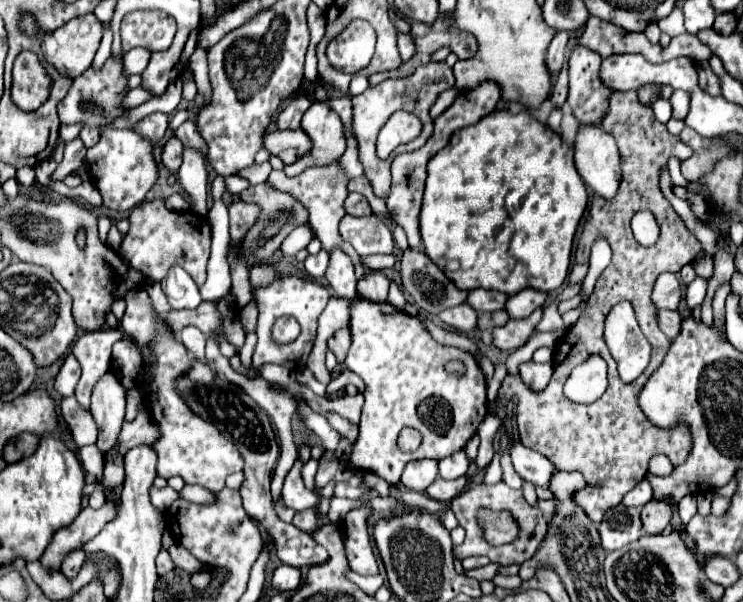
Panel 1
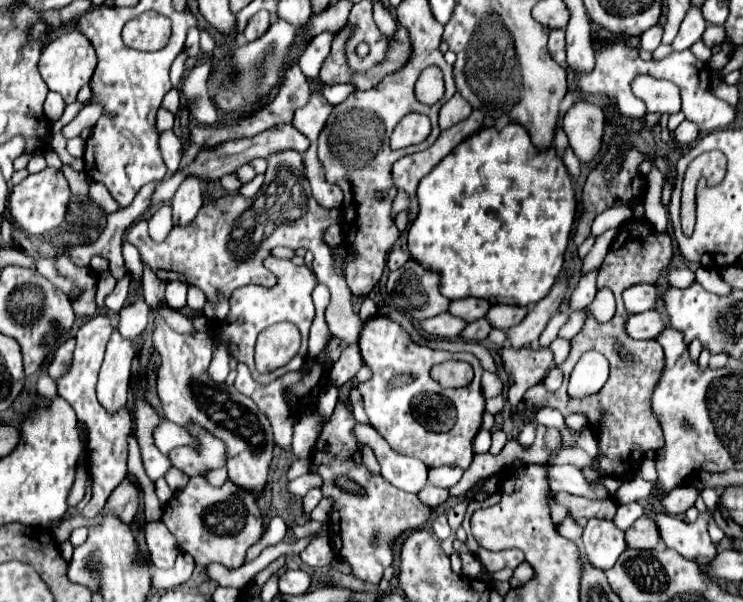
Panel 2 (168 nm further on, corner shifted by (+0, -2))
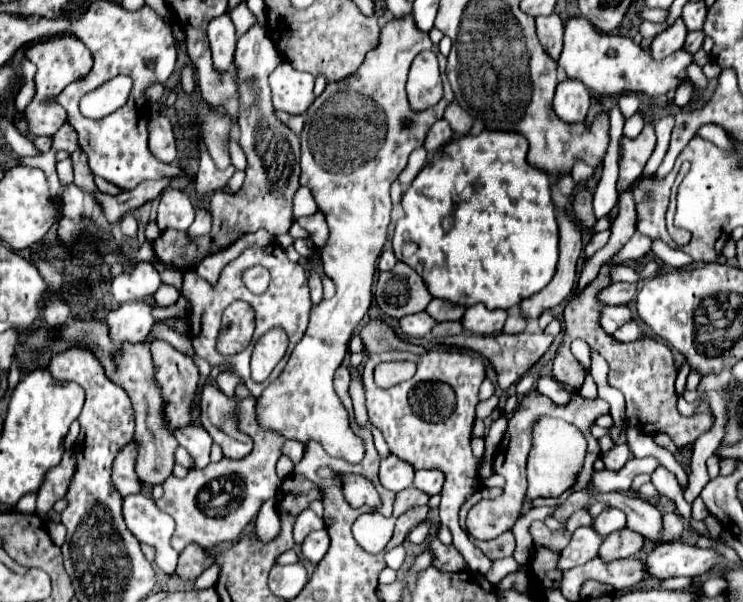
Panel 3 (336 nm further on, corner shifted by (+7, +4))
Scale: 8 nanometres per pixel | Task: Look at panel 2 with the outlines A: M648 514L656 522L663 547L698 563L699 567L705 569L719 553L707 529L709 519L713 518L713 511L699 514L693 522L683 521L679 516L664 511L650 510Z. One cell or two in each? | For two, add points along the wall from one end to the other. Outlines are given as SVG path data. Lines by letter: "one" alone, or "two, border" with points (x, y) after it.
A: one

